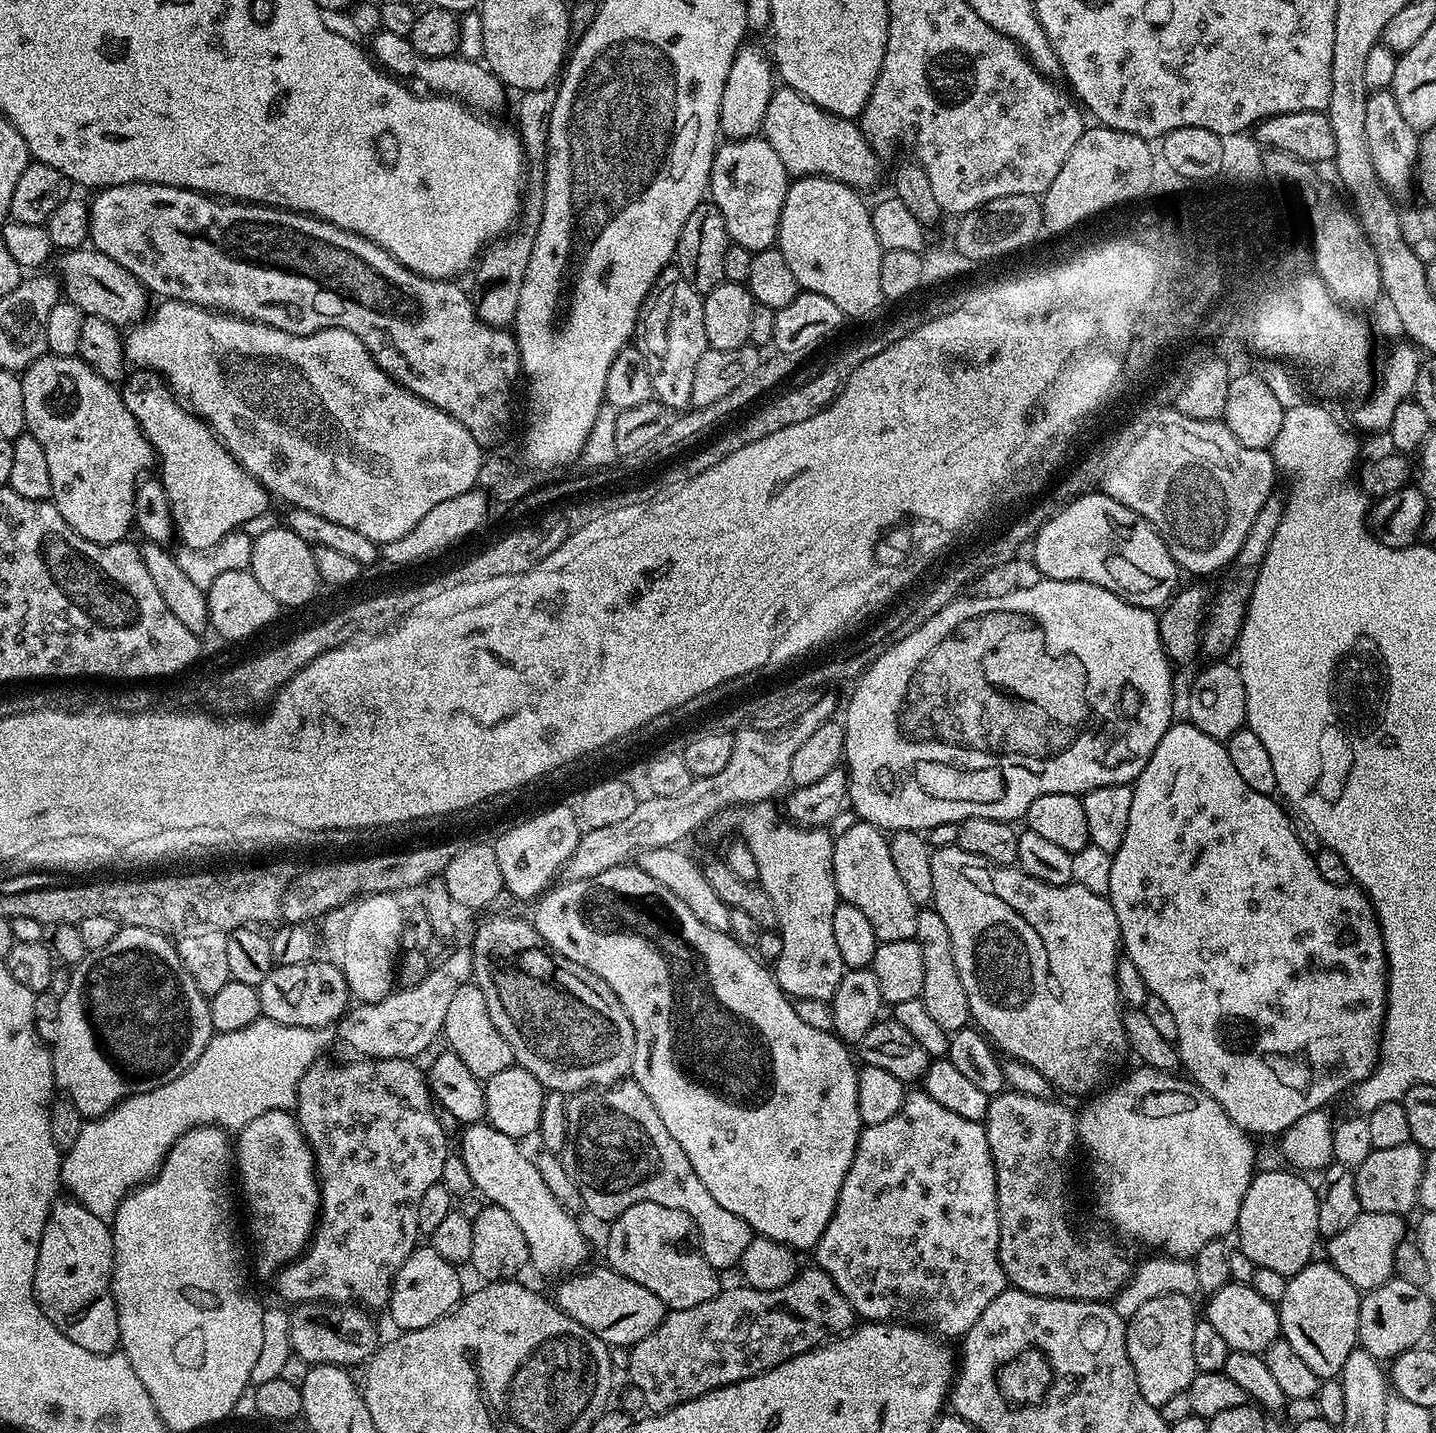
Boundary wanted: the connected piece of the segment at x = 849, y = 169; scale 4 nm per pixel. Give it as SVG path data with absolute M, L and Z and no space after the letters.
M780 86L773 91L770 106L766 106L762 136L774 146L789 177L825 176L857 190L872 188L880 180L881 157L864 137L859 123L847 116L835 116L822 110L793 88Z

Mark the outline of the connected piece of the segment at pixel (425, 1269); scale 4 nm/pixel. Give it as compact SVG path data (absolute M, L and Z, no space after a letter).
M418 1246L400 1264L400 1268L392 1277L390 1299L387 1311L392 1311L392 1320L397 1329L409 1332L422 1326L430 1326L430 1322L438 1322L447 1312L452 1311L462 1299L460 1292L460 1276L457 1265L446 1262L430 1246Z

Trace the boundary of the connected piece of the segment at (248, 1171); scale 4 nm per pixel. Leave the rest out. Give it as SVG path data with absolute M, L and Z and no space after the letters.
M269 1110L254 1122L241 1128L234 1140L234 1168L238 1173L238 1188L244 1191L248 1207L248 1228L256 1243L256 1268L264 1276L275 1277L285 1264L292 1263L308 1247L320 1215L320 1181L316 1170L316 1155L300 1128L300 1122L288 1110Z

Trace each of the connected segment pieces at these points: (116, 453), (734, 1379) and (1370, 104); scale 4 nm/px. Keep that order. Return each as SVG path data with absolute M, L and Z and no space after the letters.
M45 354L37 358L28 368L25 368L20 376L22 382L22 402L26 406L26 432L27 435L38 438L39 444L42 445L42 451L46 454L46 462L50 469L50 486L52 487L52 503L56 505L58 514L62 514L62 518L66 518L66 522L78 534L82 534L82 538L86 538L95 544L119 544L125 539L124 536L128 531L133 531L136 515L134 514L134 498L136 497L136 486L140 483L144 472L148 467L153 467L154 453L152 444L144 437L144 431L138 426L138 422L134 418L134 414L130 414L130 410L126 410L126 402L122 402L119 387L110 382L106 382L106 378L102 378L102 374L95 372L85 360L80 359L79 355L74 356L54 356Z
M809 1266L805 1272L804 1269L797 1271L795 1278L793 1278L789 1284L782 1286L778 1290L754 1290L747 1286L739 1287L740 1288L725 1287L723 1290L717 1292L714 1298L710 1298L698 1306L677 1308L669 1311L667 1315L665 1315L664 1321L660 1323L655 1330L650 1334L646 1334L646 1338L642 1338L637 1344L631 1345L630 1351L627 1353L627 1355L629 1354L628 1376L632 1379L633 1386L640 1391L640 1396L644 1399L644 1404L648 1407L648 1410L651 1410L653 1413L664 1412L667 1408L673 1408L687 1400L697 1400L702 1394L724 1388L728 1384L740 1384L746 1378L754 1378L758 1374L768 1372L774 1366L778 1366L798 1354L810 1351L813 1346L819 1346L825 1343L829 1338L835 1338L849 1331L858 1320L856 1311L852 1309L850 1302L846 1302L846 1298L842 1298L842 1290L838 1290L838 1286L834 1286L830 1274L826 1274L821 1268L815 1266Z
M1391 90L1373 92L1366 102L1366 142L1370 146L1370 158L1374 162L1374 170L1378 178L1384 183L1393 197L1401 198L1414 188L1414 177L1416 175L1416 159L1419 154L1420 137L1416 129L1402 118L1402 110L1398 110L1398 102Z

